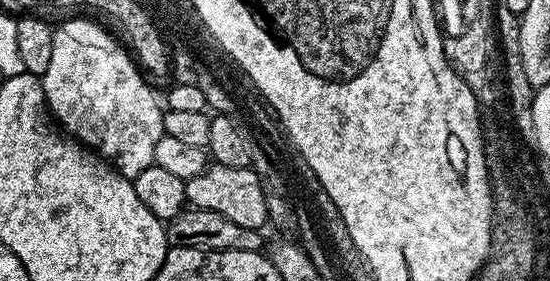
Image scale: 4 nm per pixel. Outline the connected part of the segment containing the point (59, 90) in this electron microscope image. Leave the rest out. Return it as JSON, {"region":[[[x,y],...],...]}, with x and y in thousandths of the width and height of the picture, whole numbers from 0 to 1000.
{"region":[[[120,71],[113,89],[104,89],[104,96],[98,100],[95,206],[87,217],[87,249],[73,281],[76,288],[76,317],[84,338],[84,381],[89,384],[93,416],[96,416],[125,480],[133,484],[136,498],[155,512],[158,527],[176,541],[187,569],[205,584],[207,594],[215,601],[216,619],[231,633],[242,633],[255,619],[255,605],[269,605],[282,584],[280,552],[284,548],[284,512],[291,505],[300,473],[298,434],[295,431],[298,384],[291,367],[289,345],[285,356],[285,349],[280,345],[278,320],[265,302],[267,274],[255,253],[245,203],[238,196],[227,167],[224,171],[225,174],[222,174],[182,89],[169,85],[164,71]]]}

